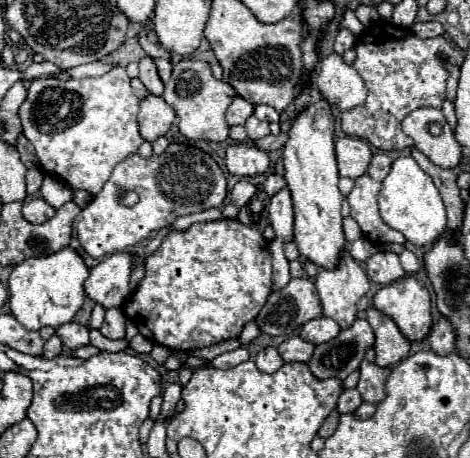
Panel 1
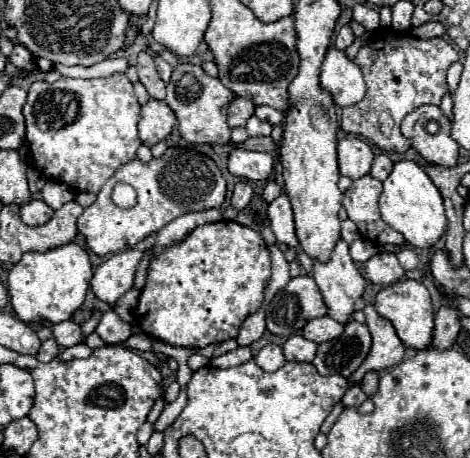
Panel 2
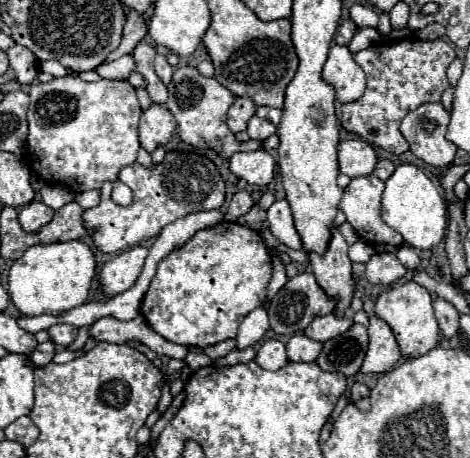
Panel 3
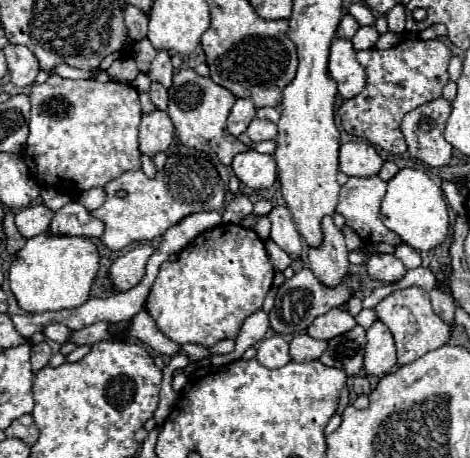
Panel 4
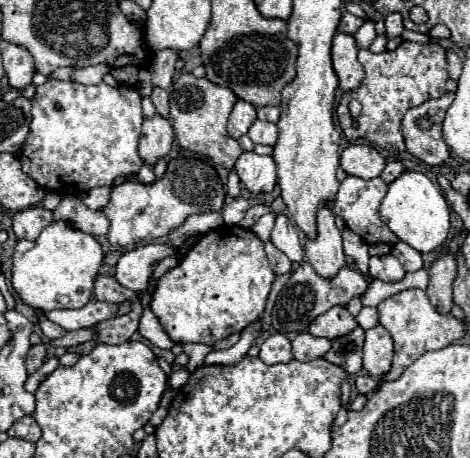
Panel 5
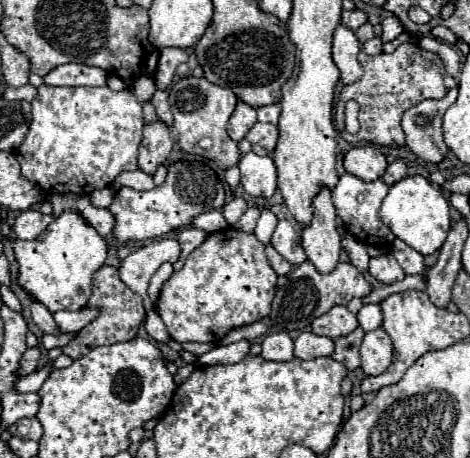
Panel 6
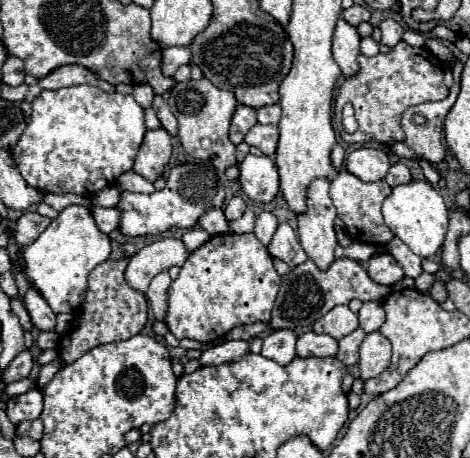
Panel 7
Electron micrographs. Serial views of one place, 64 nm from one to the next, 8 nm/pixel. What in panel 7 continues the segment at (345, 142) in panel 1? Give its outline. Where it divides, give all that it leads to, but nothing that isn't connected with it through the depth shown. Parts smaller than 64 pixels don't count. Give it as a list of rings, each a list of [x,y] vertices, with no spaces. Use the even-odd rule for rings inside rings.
[[[358,148],[346,156],[346,170],[364,182],[382,180],[388,168],[388,156],[380,148]]]

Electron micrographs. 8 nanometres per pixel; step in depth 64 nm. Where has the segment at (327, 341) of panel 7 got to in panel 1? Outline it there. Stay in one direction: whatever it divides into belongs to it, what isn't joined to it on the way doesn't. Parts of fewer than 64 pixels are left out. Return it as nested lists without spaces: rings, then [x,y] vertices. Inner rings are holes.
[[[300,336],[286,338],[278,346],[278,354],[282,356],[284,362],[308,362],[312,358],[312,352],[314,352],[314,346],[308,344],[306,340],[300,340]]]

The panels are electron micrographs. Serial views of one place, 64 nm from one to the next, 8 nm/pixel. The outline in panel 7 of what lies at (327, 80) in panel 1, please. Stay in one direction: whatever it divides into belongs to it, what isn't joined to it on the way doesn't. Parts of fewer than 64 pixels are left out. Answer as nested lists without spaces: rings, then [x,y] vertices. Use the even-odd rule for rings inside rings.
[[[340,18],[336,24],[332,54],[346,78],[356,76],[360,72],[360,66],[356,62],[356,58],[360,54],[360,36],[358,36],[356,28],[350,26],[344,18]]]

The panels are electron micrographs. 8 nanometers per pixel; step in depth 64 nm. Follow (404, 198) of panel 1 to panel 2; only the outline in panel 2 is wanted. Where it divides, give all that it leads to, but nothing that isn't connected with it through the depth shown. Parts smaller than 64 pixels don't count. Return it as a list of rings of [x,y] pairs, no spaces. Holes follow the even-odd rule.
[[[398,160],[390,176],[384,180],[384,190],[380,194],[380,214],[390,228],[400,232],[406,242],[416,248],[432,248],[446,232],[442,196],[428,174],[412,160]]]

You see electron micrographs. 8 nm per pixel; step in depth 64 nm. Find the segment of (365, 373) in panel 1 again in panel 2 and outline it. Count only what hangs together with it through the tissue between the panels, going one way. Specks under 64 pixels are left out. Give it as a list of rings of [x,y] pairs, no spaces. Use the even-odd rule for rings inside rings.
[[[370,370],[370,372],[364,374],[364,378],[362,378],[362,382],[360,382],[360,388],[362,388],[362,390],[366,392],[366,396],[370,398],[372,394],[378,392],[378,382],[380,382],[380,374],[374,372],[374,370]]]

